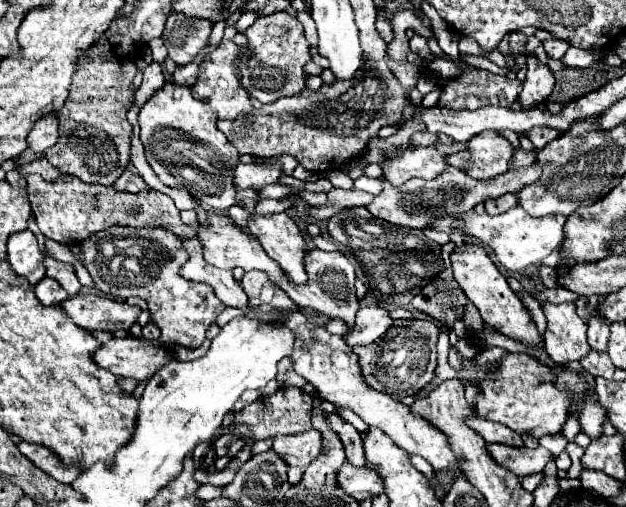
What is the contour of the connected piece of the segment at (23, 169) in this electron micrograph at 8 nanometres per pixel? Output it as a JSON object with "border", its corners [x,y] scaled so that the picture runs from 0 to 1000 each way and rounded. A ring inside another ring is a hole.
{"border":[[[62,314],[62,318],[53,318],[53,321],[43,321],[43,325],[30,325],[27,337],[34,345],[46,345],[46,341],[62,341],[72,357],[88,357],[94,341],[94,333],[88,333],[75,314]]]}

